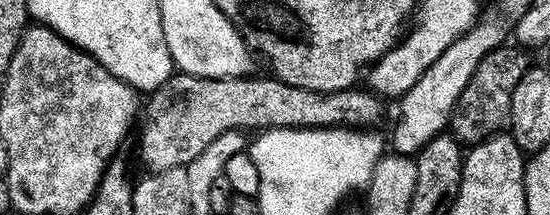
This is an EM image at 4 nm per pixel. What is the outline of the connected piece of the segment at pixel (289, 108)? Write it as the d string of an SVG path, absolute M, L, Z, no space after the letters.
M186 74L168 75L167 81L150 93L143 133L139 136L139 156L147 170L164 172L170 168L186 168L221 134L235 129L371 126L379 116L380 97L367 90L359 92L358 87L343 92L310 92L289 86L267 74L254 76L201 78Z

